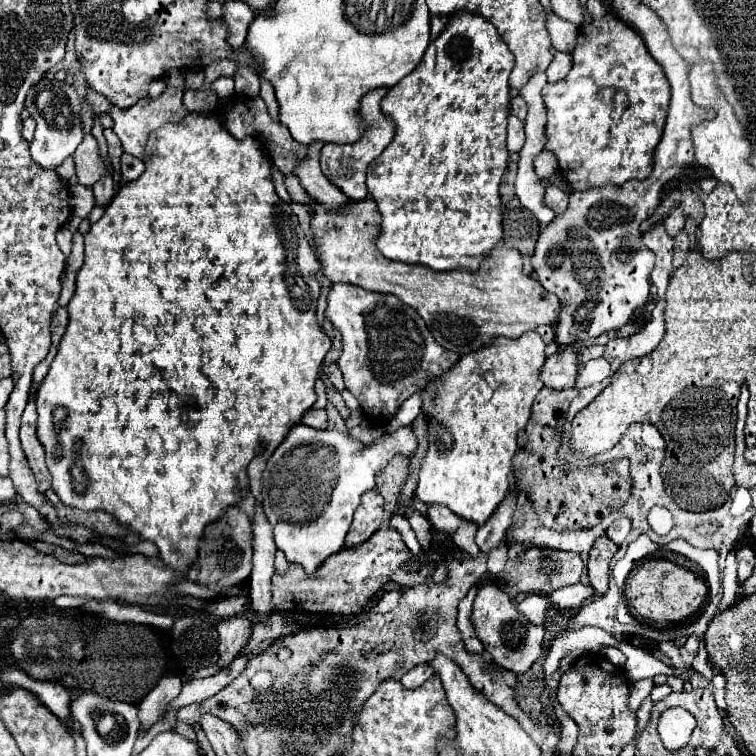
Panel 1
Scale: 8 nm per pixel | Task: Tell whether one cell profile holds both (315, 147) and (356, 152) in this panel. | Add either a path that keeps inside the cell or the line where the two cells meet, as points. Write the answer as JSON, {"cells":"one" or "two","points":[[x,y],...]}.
{"cells":"two","points":[[325,144],[321,151],[321,169],[327,176],[327,179],[339,187],[352,200]]}

